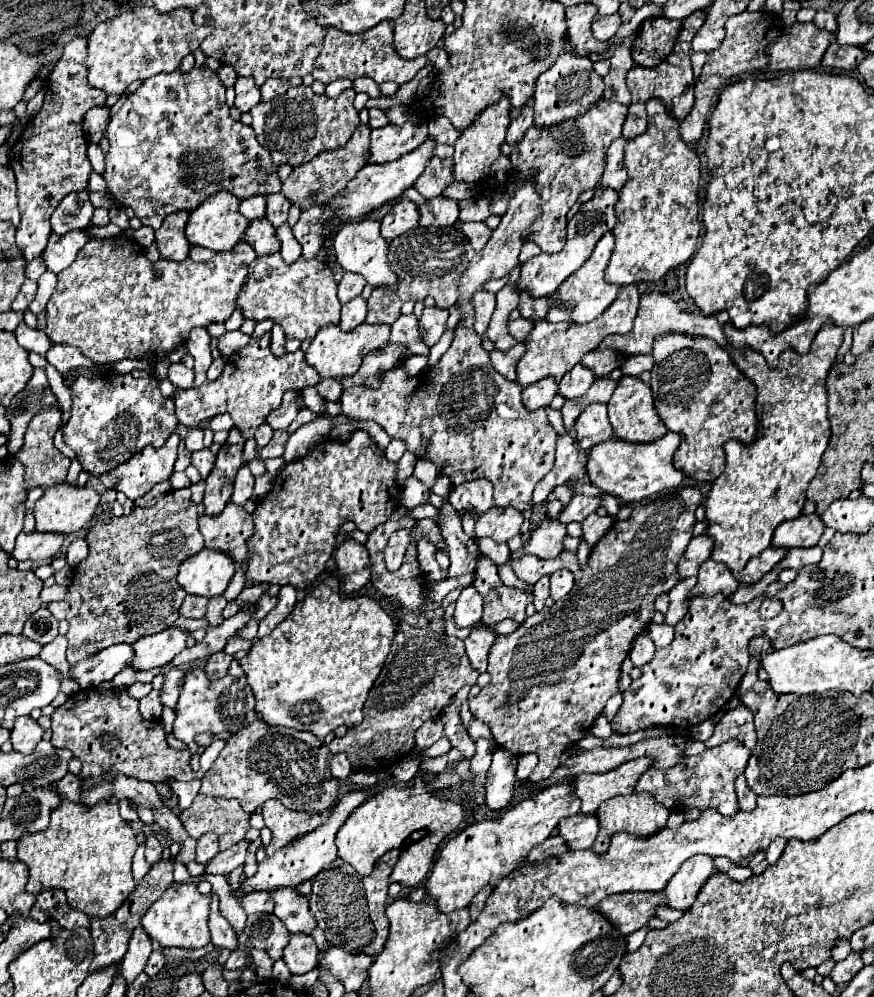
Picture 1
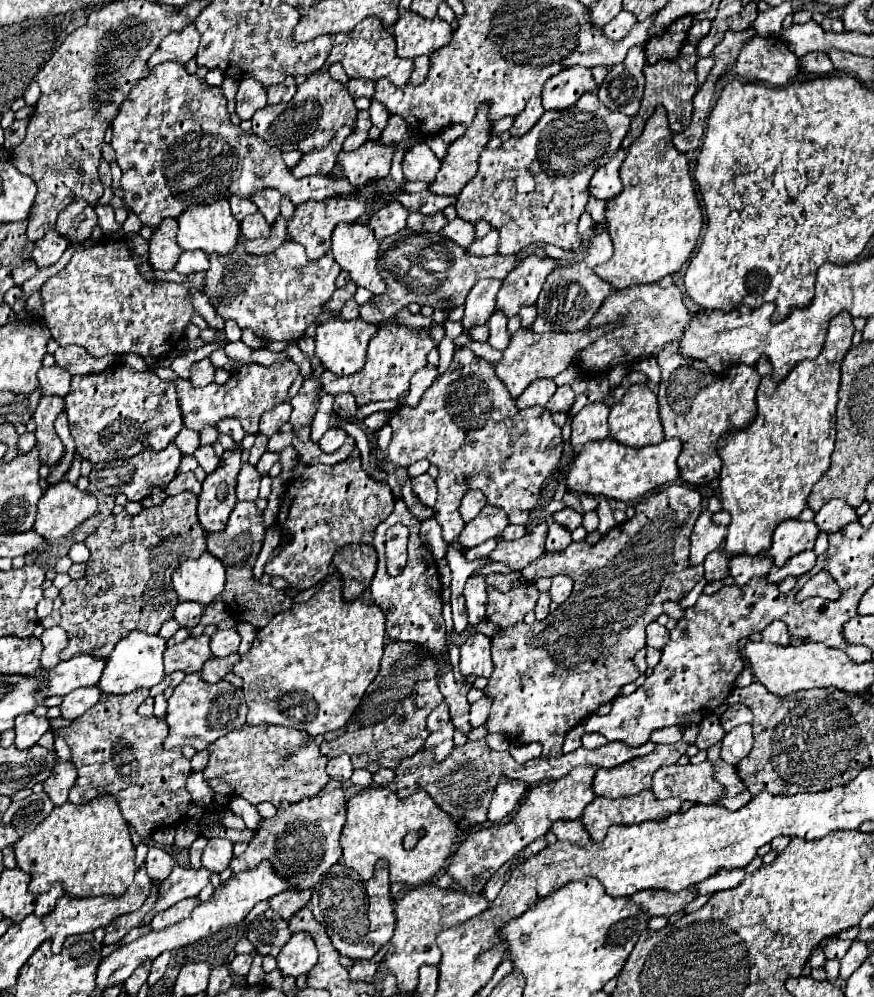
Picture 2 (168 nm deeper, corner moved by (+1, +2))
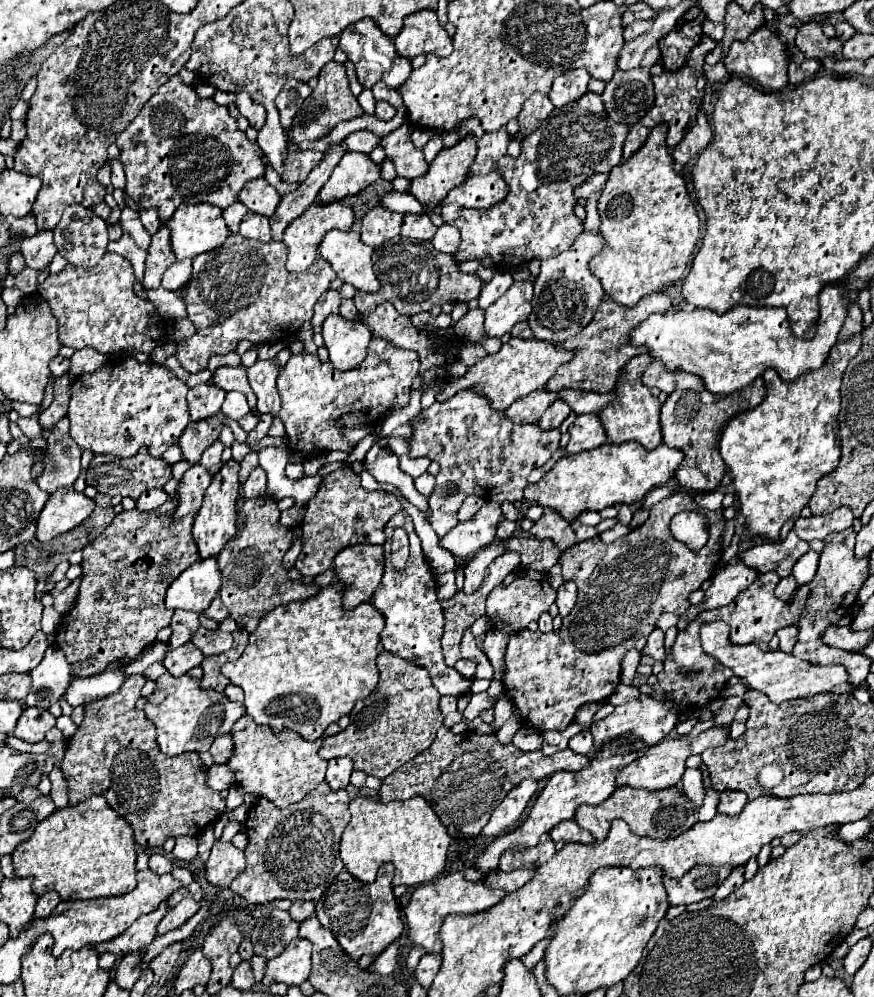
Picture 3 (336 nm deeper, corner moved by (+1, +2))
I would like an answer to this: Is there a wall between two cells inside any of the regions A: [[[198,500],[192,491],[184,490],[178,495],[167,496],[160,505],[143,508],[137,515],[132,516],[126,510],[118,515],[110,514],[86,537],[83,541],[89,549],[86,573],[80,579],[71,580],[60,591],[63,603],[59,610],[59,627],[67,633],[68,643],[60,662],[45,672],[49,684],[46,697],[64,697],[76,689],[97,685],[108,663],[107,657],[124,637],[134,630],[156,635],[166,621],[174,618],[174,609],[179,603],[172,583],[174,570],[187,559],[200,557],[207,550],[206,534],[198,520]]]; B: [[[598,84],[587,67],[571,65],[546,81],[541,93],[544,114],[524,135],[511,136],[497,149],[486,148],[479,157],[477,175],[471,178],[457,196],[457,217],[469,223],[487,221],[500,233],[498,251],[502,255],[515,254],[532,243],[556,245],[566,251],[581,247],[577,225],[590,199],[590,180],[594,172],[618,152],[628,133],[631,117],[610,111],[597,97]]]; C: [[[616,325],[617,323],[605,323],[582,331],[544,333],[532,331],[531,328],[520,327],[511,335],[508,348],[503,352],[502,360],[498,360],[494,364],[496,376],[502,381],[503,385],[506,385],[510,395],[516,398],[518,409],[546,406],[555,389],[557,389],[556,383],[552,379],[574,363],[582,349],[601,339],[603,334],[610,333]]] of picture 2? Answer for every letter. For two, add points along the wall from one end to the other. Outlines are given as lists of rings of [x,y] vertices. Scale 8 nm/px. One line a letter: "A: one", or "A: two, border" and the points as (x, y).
A: two, border (106, 658), (78, 653), (61, 660)
B: two, border (596, 93), (586, 92), (574, 104), (562, 109), (544, 110)
C: two, border (551, 379), (546, 377), (535, 379), (516, 398)

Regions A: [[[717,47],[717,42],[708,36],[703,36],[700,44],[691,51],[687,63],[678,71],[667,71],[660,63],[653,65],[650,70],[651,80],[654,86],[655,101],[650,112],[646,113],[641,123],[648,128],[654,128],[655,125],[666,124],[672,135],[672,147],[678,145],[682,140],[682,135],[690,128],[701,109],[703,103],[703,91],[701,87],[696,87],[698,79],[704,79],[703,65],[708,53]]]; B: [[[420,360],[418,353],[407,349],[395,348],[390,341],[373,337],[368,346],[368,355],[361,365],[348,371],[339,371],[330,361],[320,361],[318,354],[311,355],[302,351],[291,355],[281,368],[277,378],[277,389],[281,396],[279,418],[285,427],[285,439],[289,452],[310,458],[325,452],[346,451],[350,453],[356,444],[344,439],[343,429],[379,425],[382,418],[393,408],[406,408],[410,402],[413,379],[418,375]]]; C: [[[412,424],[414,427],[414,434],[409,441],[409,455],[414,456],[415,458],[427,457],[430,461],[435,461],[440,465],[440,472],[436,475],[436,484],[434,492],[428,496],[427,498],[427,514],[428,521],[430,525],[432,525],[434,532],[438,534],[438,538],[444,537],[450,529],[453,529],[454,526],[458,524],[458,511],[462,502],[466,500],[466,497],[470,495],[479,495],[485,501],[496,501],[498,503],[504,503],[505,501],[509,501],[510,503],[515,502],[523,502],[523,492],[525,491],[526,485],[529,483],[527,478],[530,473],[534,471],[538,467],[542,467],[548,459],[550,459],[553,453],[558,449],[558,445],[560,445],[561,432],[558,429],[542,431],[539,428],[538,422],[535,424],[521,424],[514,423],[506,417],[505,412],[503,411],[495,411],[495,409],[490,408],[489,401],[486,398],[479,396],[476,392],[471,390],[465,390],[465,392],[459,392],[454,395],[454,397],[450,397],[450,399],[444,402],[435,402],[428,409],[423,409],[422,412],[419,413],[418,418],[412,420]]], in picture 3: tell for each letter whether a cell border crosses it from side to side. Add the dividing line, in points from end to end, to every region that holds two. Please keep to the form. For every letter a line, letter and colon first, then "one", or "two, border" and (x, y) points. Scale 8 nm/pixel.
A: one
B: one
C: one

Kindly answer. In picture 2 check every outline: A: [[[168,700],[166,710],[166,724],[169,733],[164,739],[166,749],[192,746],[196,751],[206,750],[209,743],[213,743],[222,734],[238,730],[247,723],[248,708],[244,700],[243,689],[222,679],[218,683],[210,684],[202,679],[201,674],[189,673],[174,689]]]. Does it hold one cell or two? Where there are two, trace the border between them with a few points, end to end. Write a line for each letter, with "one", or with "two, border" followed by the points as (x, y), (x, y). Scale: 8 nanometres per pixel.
A: one

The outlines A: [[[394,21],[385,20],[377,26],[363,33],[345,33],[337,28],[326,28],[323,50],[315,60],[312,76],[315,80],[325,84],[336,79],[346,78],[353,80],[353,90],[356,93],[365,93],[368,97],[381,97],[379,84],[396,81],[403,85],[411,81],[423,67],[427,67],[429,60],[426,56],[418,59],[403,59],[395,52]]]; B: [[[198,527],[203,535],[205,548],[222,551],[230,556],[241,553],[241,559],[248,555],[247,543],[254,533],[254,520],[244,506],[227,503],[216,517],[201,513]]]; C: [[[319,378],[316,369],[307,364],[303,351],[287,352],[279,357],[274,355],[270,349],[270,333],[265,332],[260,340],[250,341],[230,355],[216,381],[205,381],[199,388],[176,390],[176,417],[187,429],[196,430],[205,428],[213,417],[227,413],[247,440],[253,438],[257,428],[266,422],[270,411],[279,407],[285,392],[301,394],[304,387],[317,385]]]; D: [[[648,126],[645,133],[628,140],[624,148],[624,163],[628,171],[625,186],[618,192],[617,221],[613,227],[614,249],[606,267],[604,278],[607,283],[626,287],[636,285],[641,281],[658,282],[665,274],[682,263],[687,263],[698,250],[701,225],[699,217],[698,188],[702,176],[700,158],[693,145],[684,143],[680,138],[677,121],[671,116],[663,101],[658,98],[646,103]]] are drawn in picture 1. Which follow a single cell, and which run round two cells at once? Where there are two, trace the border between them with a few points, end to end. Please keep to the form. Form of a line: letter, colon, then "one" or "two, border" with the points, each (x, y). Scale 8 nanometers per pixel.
A: two, border (353, 80), (359, 76), (368, 76), (378, 84)
B: one
C: one
D: one

